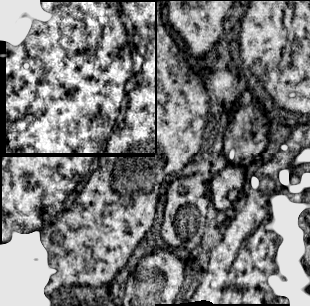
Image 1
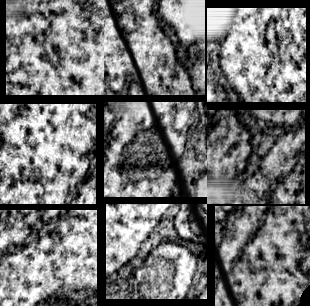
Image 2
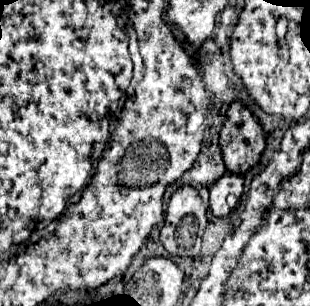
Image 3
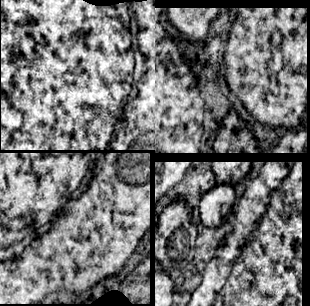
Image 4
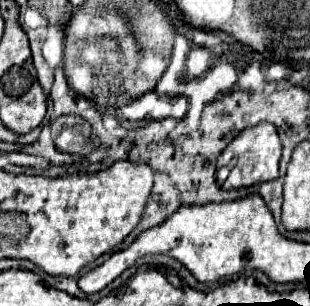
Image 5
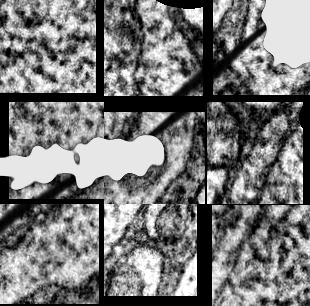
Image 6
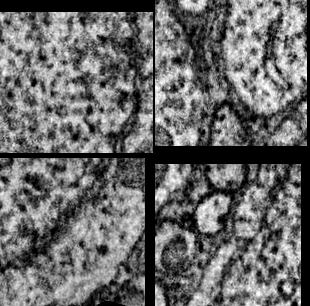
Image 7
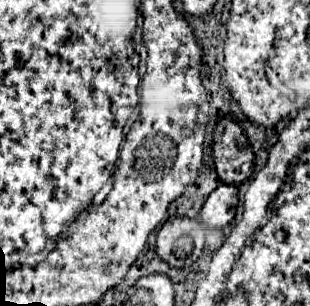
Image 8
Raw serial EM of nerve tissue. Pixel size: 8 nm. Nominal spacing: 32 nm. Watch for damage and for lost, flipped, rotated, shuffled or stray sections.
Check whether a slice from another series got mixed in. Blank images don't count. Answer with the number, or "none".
5

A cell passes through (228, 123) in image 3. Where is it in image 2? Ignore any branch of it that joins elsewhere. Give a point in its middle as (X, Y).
(227, 151)

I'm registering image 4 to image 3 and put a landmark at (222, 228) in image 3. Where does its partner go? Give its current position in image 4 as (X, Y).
(214, 237)

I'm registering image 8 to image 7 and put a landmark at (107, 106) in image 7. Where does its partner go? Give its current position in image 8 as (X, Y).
(109, 95)

